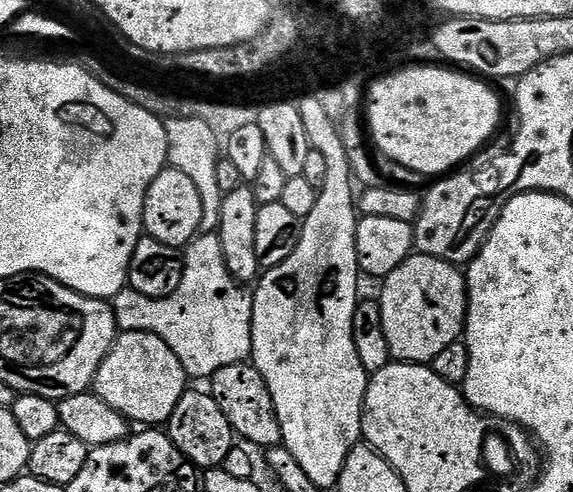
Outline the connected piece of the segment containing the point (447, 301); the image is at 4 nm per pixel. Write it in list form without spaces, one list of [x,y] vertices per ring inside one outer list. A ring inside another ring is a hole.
[[[413,253],[409,255],[405,263],[398,265],[398,269],[394,269],[394,273],[390,273],[387,279],[383,280],[381,287],[384,288],[381,289],[380,295],[378,294],[378,302],[382,309],[382,325],[386,329],[386,341],[390,341],[393,360],[401,363],[422,363],[428,365],[431,364],[434,357],[438,357],[438,353],[442,353],[442,349],[446,349],[446,345],[455,343],[461,338],[464,321],[468,318],[468,284],[465,272],[459,266],[447,263],[441,259],[435,259],[429,255]]]

